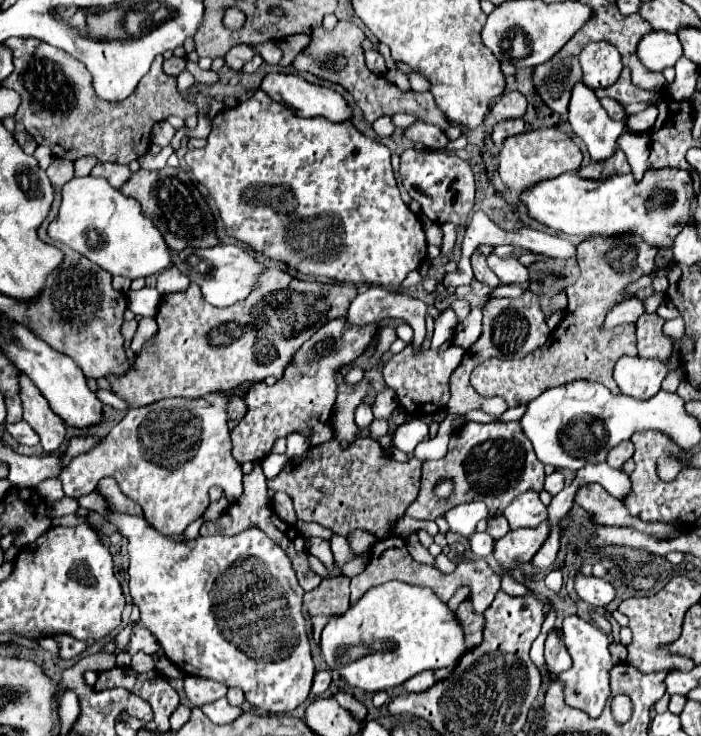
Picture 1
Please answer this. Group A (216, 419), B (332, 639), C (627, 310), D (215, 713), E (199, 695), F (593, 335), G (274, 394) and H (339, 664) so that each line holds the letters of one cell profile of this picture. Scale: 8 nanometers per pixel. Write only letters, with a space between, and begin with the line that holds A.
A
B H
C
D
E
F
G

